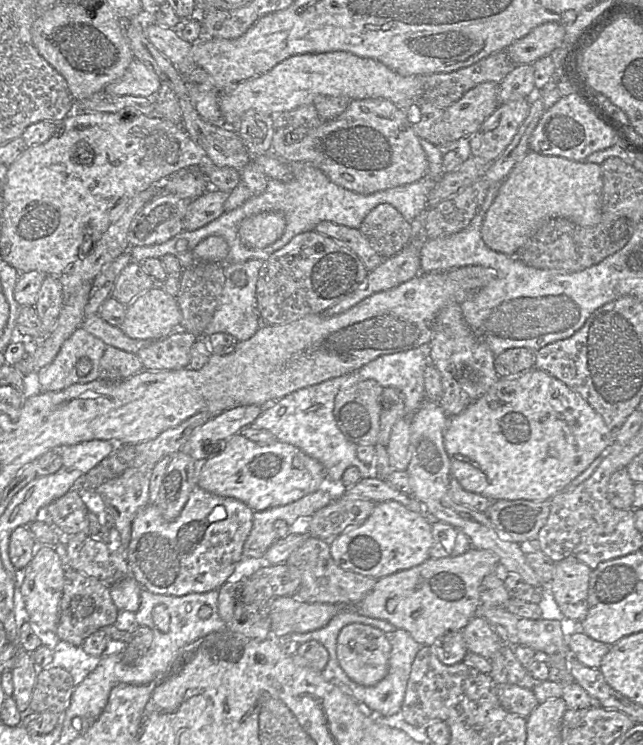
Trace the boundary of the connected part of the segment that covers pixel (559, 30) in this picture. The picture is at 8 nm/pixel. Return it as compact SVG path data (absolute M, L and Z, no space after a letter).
M546 22L515 41L506 50L515 65L533 64L538 59L564 45L564 27L555 22Z

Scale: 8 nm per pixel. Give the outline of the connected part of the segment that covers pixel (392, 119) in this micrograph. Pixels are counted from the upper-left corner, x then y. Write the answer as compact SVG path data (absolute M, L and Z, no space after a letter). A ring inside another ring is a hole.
M383 98L353 100L340 116L323 121L315 128L279 128L273 138L272 152L287 163L311 163L336 185L363 195L420 181L428 172L428 160L421 138L410 126L405 111Z

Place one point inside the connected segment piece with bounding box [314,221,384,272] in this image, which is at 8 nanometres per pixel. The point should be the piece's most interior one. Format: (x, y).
(351, 238)

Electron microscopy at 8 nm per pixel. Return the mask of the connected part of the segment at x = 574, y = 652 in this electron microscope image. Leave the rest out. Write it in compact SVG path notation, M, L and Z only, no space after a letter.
M576 631L568 638L568 647L570 654L581 664L599 669L611 646L591 639L582 631Z

